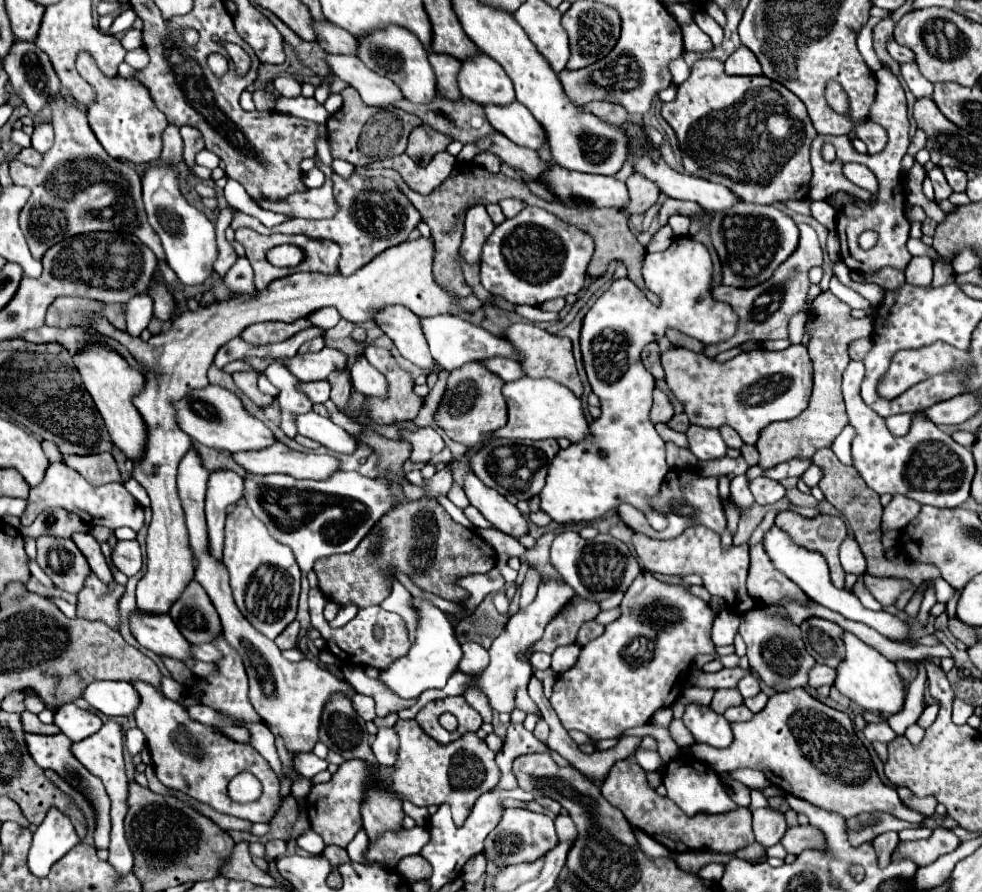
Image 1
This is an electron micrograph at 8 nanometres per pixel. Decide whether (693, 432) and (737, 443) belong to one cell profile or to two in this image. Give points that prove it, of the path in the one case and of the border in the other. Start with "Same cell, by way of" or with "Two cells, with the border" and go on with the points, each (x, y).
Two cells, with the border (718, 428), (722, 435), (722, 438), (724, 439), (727, 447), (729, 448)

